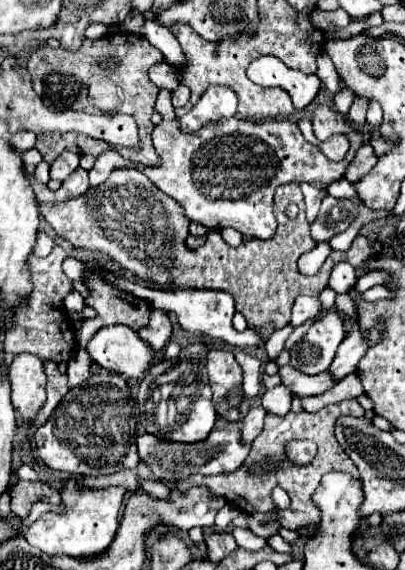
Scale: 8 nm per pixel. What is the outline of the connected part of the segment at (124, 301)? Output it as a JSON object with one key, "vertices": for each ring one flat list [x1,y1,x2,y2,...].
{"vertices":[[88,263,88,271,84,273,82,283,90,291,90,295,84,301,86,301,88,307,92,307,96,311,96,317,76,323,74,329,76,329,76,339,78,339,80,347,86,347,86,343,92,339,92,335,96,333,96,329,102,329,106,325,126,325,126,327,130,327,134,331,138,331,144,325,148,325,150,313,152,313,152,305,148,305,148,301,136,301,136,299,130,301,128,293,124,293,122,289,118,289,114,283,106,281,106,275,104,275,104,271,102,271,102,267,98,263]]}

